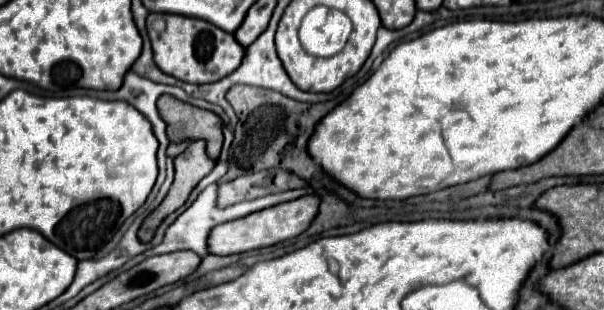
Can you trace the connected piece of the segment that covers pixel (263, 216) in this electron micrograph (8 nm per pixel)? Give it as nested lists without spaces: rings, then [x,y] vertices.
[[[307,194],[297,200],[283,202],[283,204],[265,208],[265,210],[253,212],[245,218],[237,218],[237,220],[219,224],[217,228],[213,228],[213,232],[209,236],[209,254],[219,254],[219,256],[239,254],[239,252],[265,248],[265,246],[273,246],[277,242],[295,238],[311,226],[311,222],[319,214],[319,206],[321,206],[321,198],[317,194]]]

